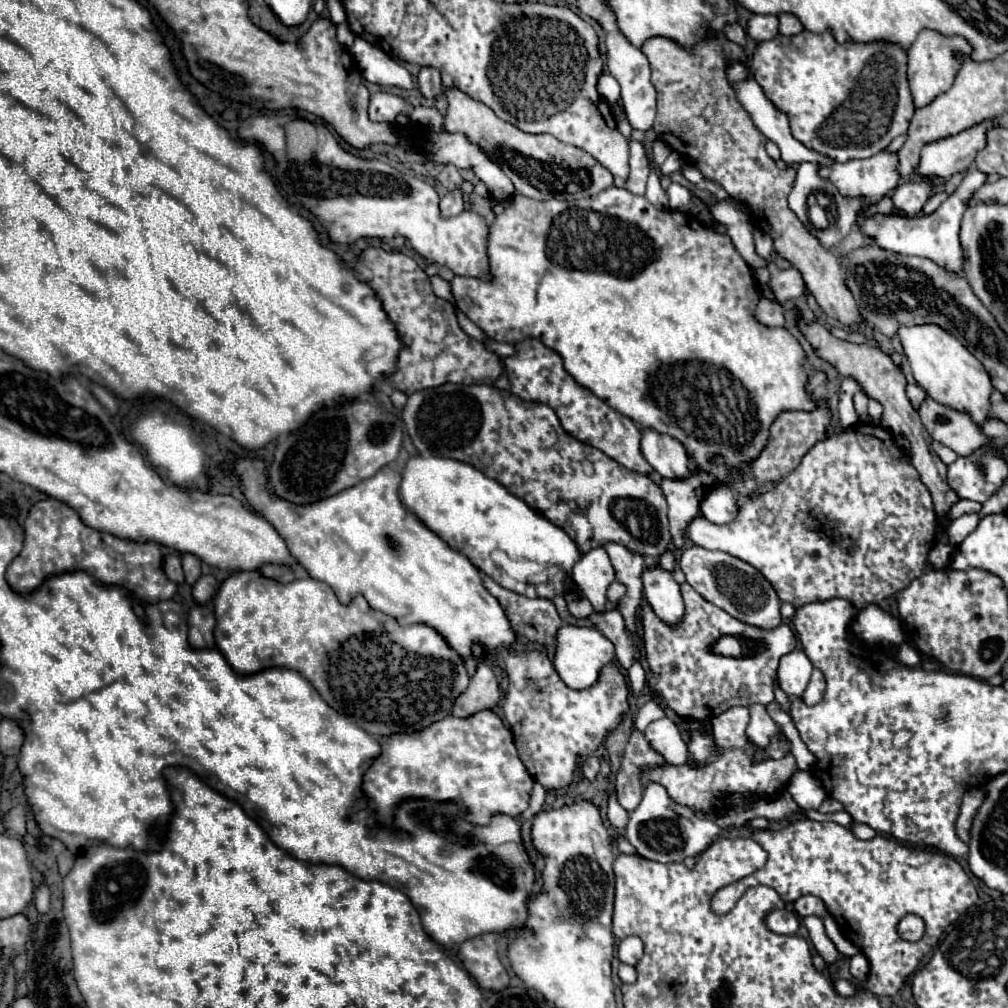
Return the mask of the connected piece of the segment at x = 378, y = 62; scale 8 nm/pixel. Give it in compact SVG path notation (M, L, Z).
M356 36L350 52L360 66L362 76L368 82L374 82L374 84L384 86L384 88L386 86L396 86L396 88L404 88L404 90L414 88L410 72L402 64L392 60L384 50L372 46L364 38Z

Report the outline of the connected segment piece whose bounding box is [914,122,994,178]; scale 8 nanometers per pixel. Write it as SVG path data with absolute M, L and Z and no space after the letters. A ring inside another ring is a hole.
M982 122L982 126L972 126L960 134L928 142L920 152L920 162L914 168L914 176L918 178L950 178L956 172L964 172L974 162L974 154L982 150L982 142L986 142L986 130L994 126L994 122Z

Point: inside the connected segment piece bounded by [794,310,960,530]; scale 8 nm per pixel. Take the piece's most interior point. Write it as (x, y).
(879, 378)

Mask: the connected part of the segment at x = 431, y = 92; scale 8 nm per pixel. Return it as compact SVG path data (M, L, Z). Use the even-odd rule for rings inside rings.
M424 66L418 74L418 86L426 98L436 98L442 92L440 72L434 66Z

